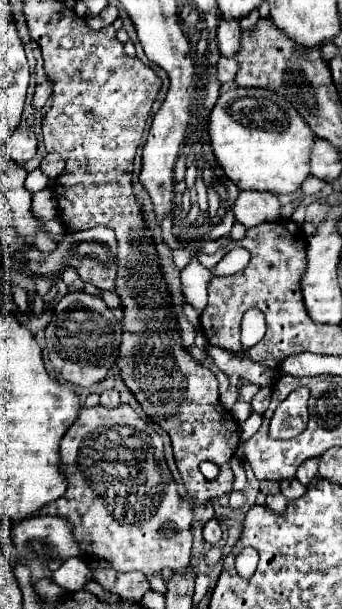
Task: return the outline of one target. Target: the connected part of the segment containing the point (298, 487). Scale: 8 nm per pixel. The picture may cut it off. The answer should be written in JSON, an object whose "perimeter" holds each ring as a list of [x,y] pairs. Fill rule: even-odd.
{"perimeter":[[[296,478],[280,483],[281,493],[288,501],[293,501],[300,498],[305,492],[306,488]]]}

